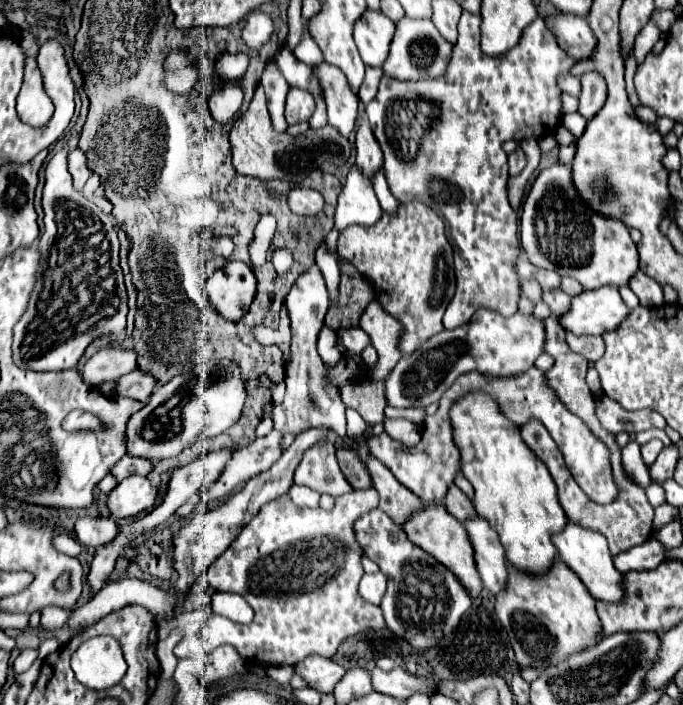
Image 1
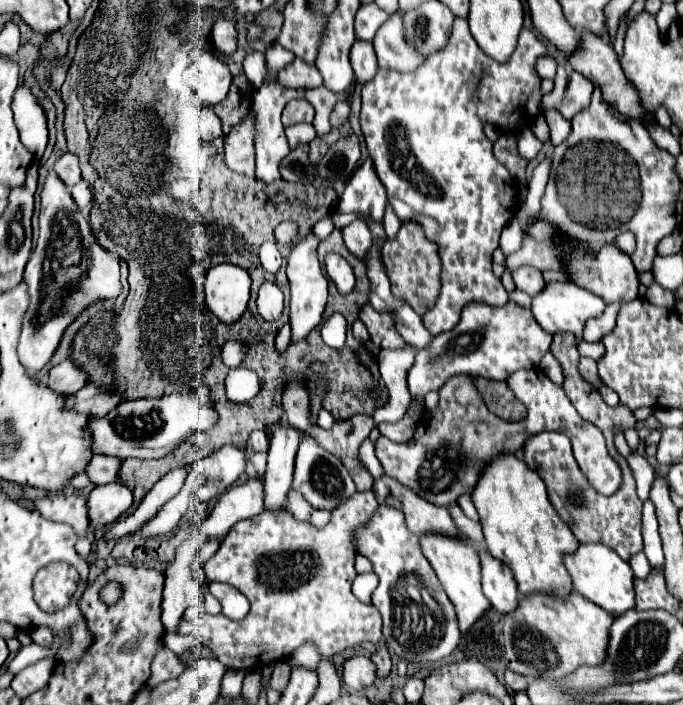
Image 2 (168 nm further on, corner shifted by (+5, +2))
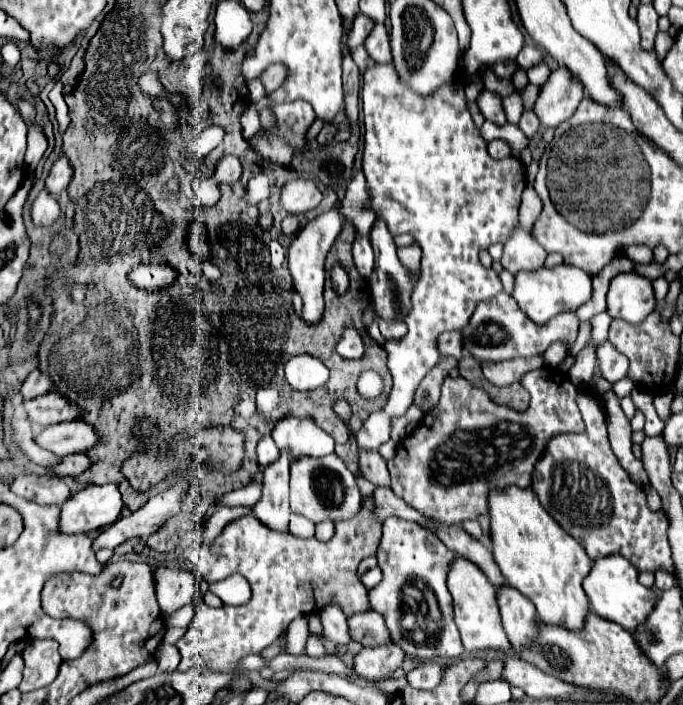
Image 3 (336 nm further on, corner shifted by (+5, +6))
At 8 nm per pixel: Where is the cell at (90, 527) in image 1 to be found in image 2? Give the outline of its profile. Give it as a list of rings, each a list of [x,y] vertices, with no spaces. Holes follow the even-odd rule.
[[[53,494],[47,498],[33,500],[35,510],[55,522],[65,522],[75,528],[77,534],[89,530],[89,516],[85,498],[73,496],[73,494]]]

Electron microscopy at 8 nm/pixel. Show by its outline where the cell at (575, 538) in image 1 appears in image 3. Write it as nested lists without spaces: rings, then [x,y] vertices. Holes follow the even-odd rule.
[[[621,554],[597,558],[591,566],[591,572],[583,580],[583,590],[593,612],[611,622],[617,622],[625,630],[633,630],[637,624],[645,622],[645,616],[653,610],[653,604],[657,600],[657,596],[649,588],[639,584],[637,568],[633,568],[633,564],[629,564],[629,560],[625,560]]]

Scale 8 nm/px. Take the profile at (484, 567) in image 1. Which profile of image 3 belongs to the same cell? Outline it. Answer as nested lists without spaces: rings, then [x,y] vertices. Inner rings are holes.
[[[501,584],[497,588],[497,604],[499,604],[501,616],[503,616],[505,634],[509,636],[513,650],[519,652],[523,648],[523,644],[527,644],[527,640],[531,640],[531,636],[537,634],[537,630],[535,630],[537,612],[535,612],[531,600],[521,596],[521,592],[511,588],[509,584]]]

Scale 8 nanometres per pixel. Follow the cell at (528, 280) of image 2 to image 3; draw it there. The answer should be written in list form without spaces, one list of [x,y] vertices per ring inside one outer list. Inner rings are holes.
[[[515,226],[505,242],[501,262],[505,270],[509,270],[511,274],[519,274],[537,272],[537,268],[543,268],[545,258],[547,252],[527,232],[523,232],[521,226]]]

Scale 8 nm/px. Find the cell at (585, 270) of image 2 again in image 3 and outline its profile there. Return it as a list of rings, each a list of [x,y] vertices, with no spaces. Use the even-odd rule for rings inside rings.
[[[623,272],[611,280],[607,294],[607,312],[613,318],[641,322],[655,308],[651,282],[637,272]]]

